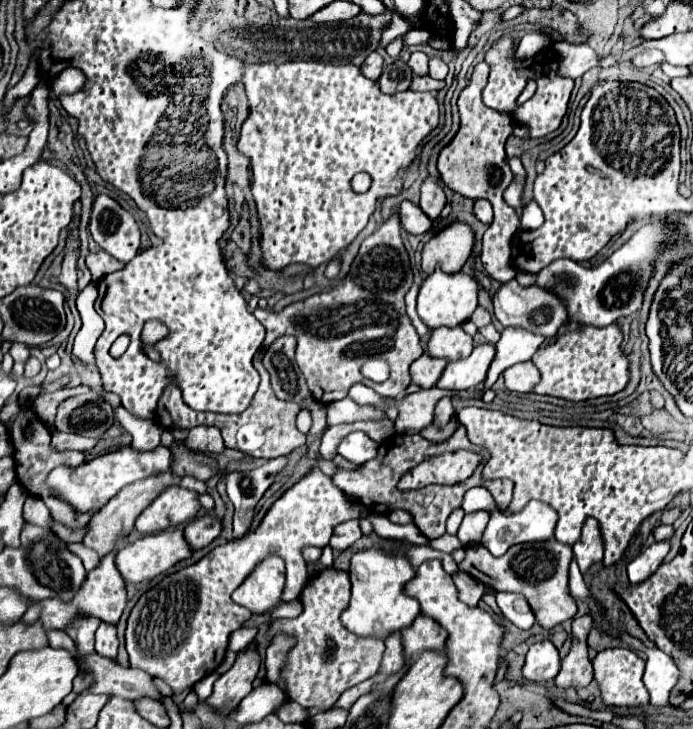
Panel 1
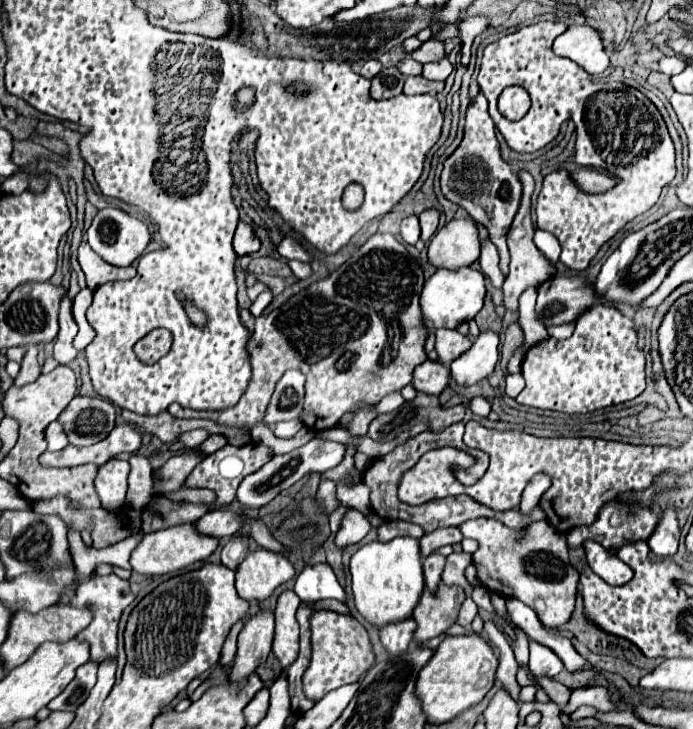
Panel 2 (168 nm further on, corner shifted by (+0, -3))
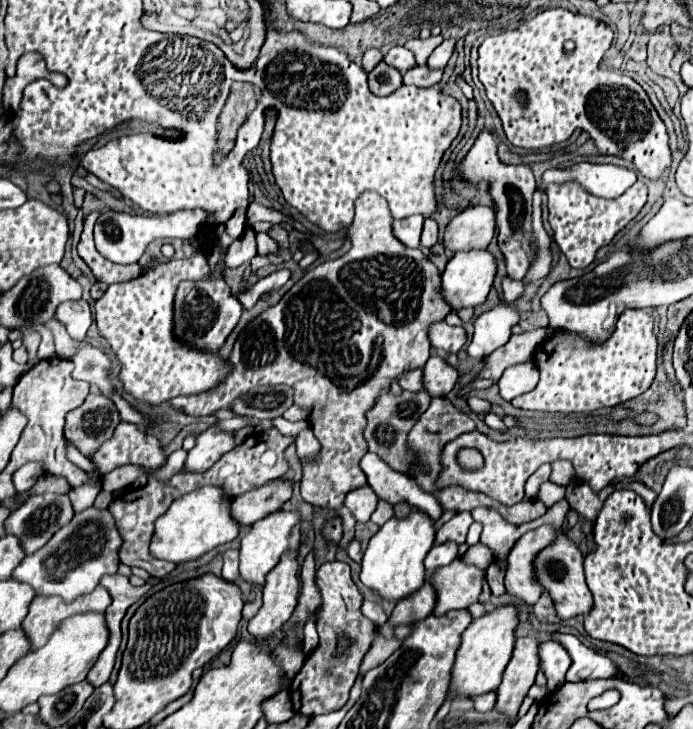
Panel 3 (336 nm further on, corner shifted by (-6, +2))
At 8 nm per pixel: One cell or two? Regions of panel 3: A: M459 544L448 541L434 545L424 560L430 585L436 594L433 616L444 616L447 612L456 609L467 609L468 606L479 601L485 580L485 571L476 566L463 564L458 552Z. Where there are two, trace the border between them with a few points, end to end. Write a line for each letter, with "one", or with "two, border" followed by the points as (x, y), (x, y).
A: two, border (459, 557), (455, 557), (428, 574)

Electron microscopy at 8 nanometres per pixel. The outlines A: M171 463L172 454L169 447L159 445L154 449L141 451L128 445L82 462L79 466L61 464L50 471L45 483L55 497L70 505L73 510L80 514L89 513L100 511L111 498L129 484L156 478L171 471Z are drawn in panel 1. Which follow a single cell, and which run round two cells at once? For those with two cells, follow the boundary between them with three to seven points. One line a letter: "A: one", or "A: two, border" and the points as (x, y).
A: one

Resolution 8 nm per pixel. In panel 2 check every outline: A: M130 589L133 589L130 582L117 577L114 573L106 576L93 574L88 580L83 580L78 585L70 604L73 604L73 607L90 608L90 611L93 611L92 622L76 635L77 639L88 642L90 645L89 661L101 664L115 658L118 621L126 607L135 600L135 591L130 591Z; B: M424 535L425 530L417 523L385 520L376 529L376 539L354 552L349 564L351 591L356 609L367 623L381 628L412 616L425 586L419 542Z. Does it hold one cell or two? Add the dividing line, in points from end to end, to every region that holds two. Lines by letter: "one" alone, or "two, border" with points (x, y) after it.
A: one
B: two, border (376, 539), (387, 541), (395, 536), (406, 535), (413, 536), (418, 540)

